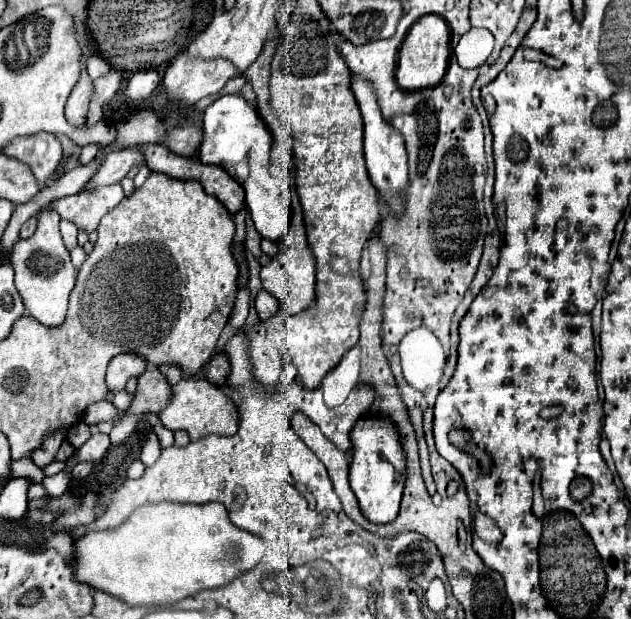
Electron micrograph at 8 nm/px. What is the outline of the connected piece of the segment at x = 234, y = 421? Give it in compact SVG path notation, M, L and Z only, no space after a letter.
M182 378L178 384L172 386L172 398L164 410L160 410L158 420L168 430L186 430L190 440L200 440L208 434L220 436L234 436L238 432L240 416L234 402L224 394L222 388L210 384L206 378Z

